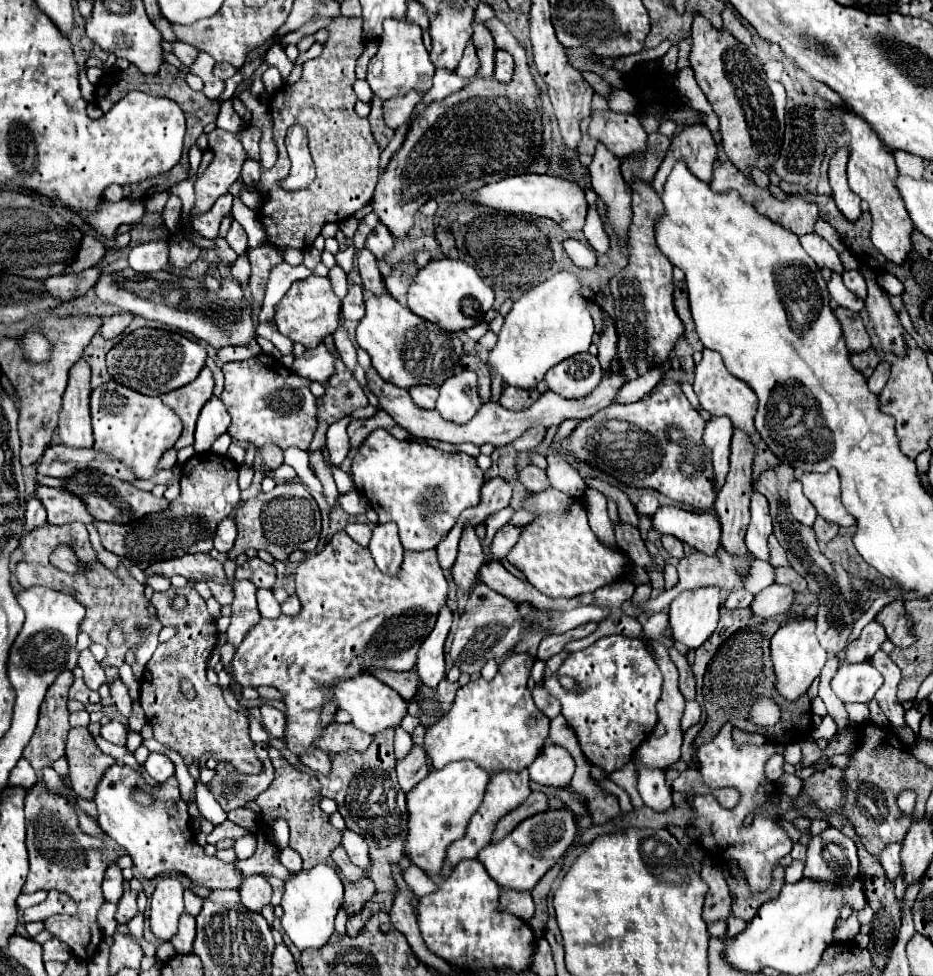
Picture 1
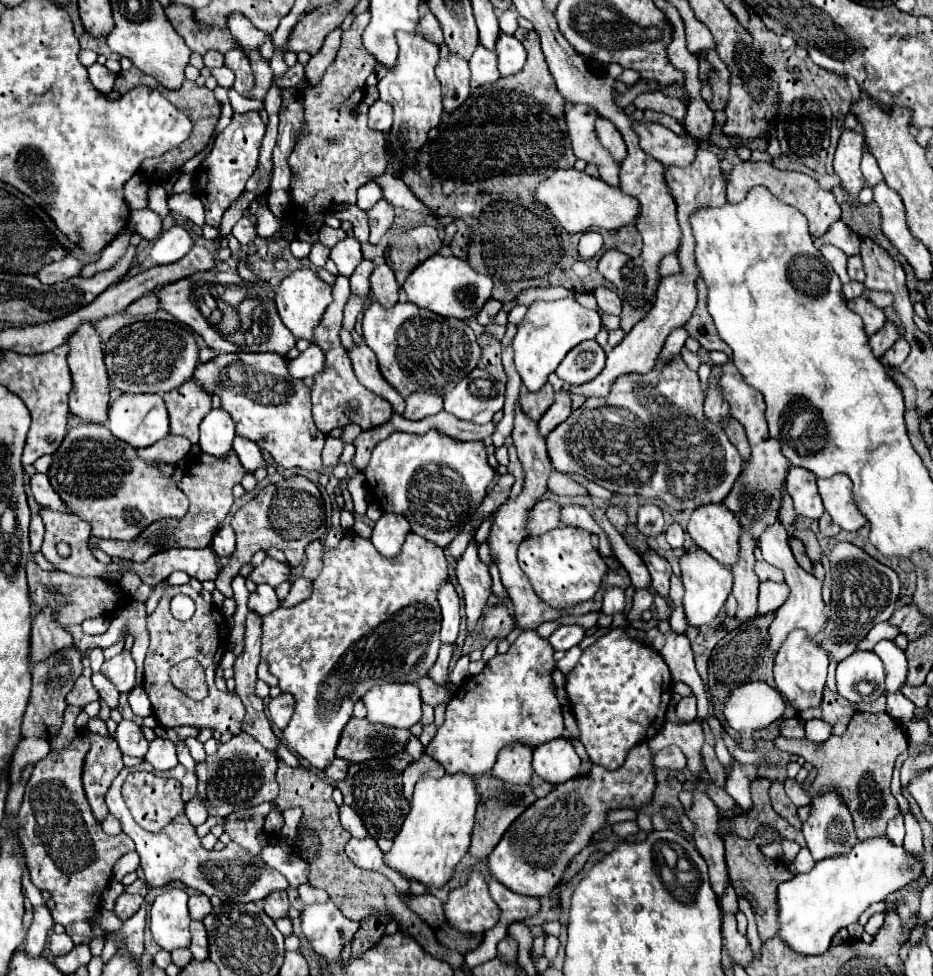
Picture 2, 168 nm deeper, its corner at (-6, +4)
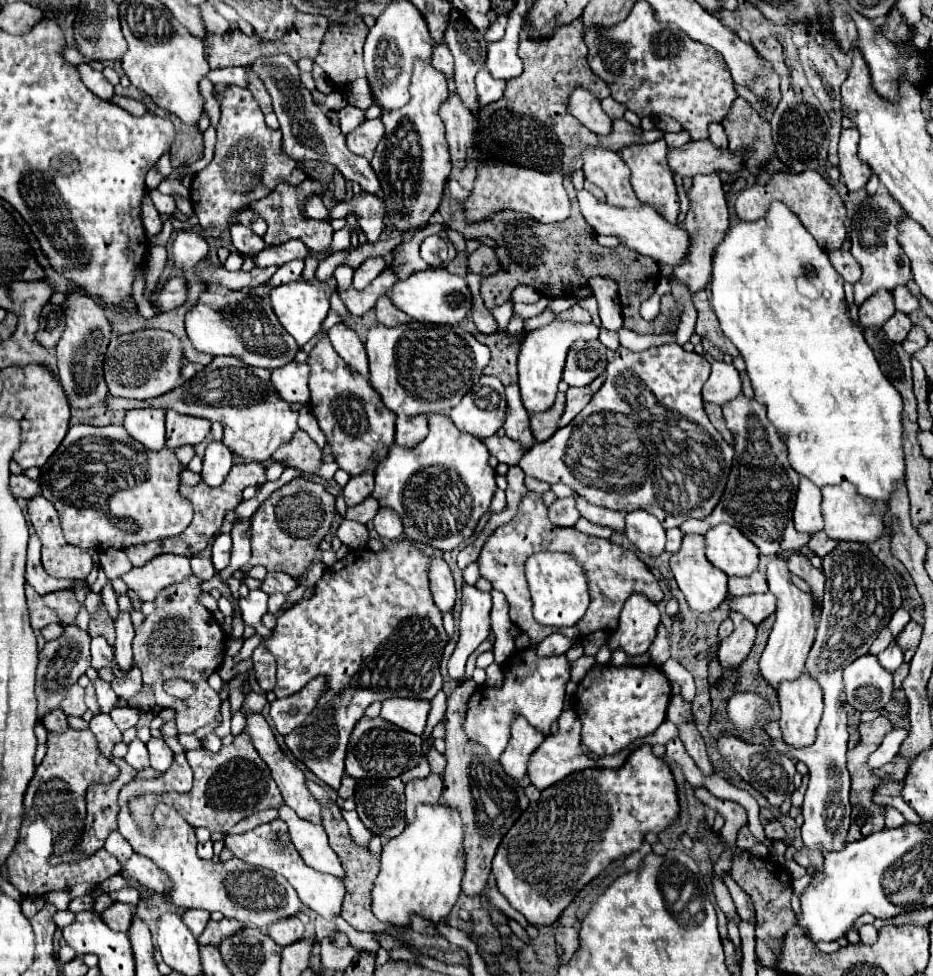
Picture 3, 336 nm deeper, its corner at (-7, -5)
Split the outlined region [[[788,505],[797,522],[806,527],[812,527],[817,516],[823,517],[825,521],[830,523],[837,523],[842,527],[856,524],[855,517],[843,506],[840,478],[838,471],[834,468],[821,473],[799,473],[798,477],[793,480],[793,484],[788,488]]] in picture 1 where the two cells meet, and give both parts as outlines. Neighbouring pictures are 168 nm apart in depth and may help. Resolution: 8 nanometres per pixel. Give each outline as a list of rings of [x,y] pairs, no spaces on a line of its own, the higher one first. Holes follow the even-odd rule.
[[[830,468],[821,473],[802,472],[798,480],[803,494],[811,501],[818,516],[842,527],[856,524],[855,517],[843,506],[840,478],[836,469]]]
[[[798,477],[788,488],[788,505],[798,523],[806,527],[812,527],[815,524],[818,513],[811,501],[803,494],[803,488]]]

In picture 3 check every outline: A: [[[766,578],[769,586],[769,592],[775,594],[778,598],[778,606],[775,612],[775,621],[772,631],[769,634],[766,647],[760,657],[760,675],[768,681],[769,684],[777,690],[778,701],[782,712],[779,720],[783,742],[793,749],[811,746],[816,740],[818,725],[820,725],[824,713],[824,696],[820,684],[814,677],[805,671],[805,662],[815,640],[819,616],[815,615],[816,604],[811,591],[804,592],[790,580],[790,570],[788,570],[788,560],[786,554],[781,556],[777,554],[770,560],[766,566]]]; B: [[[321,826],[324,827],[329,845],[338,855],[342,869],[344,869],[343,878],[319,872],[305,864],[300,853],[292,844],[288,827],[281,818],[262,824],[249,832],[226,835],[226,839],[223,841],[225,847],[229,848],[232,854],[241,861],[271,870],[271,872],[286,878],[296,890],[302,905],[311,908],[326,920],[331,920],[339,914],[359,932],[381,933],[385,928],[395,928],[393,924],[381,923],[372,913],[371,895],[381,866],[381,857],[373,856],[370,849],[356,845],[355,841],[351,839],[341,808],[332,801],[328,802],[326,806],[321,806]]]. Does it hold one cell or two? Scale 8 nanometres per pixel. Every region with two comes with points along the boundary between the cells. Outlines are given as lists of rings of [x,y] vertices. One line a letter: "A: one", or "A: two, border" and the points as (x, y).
A: two, border (805, 671), (793, 679), (784, 679), (778, 684), (777, 689)
B: two, border (341, 878), (345, 892), (339, 911), (340, 914)

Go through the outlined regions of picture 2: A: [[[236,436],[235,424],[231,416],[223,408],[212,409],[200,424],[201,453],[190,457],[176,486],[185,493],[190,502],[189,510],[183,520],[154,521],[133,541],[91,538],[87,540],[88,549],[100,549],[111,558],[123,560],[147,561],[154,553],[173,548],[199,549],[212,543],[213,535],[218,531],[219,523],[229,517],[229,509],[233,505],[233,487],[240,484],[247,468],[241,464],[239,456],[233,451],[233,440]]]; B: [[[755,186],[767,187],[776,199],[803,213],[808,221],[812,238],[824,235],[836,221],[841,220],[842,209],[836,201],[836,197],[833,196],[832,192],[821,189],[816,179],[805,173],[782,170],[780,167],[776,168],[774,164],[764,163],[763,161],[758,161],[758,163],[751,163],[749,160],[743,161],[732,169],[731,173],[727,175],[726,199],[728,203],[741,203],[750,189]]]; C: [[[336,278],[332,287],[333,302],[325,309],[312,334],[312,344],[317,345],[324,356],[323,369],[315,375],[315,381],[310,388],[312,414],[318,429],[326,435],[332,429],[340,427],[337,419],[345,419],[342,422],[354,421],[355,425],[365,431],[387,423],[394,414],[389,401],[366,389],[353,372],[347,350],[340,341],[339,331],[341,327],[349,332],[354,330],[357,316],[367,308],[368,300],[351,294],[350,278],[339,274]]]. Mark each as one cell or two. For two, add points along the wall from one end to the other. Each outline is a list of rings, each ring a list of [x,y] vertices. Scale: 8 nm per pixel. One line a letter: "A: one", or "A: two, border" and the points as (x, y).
A: two, border (231, 449), (222, 459), (201, 452)
B: one
C: two, border (351, 294), (343, 305), (342, 326)

